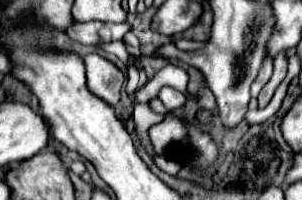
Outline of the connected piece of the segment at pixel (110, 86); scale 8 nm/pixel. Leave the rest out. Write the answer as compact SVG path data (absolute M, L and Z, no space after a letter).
M86 54L84 58L86 68L86 86L88 90L108 102L110 106L116 106L120 102L120 92L124 84L124 74L106 58L98 54Z

